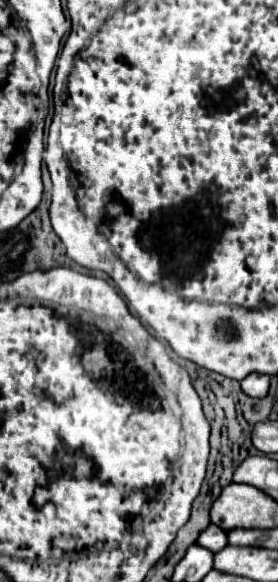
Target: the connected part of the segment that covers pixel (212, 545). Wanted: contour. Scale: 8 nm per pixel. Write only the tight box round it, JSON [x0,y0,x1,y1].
[196,524,226,554]

